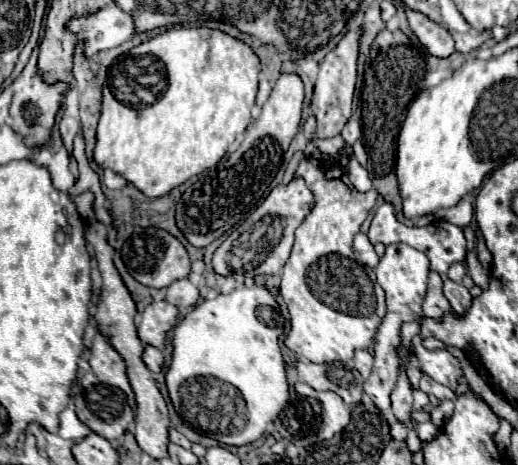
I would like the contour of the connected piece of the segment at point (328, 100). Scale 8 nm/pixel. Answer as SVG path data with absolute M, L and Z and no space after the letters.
M354 27L342 37L338 47L330 51L324 61L320 63L320 73L312 97L312 111L318 119L318 137L328 139L334 137L342 131L346 125L350 111L352 111L352 95L354 95L354 85L356 85L356 67L358 67L358 51L360 51L360 37L362 37L362 27Z

